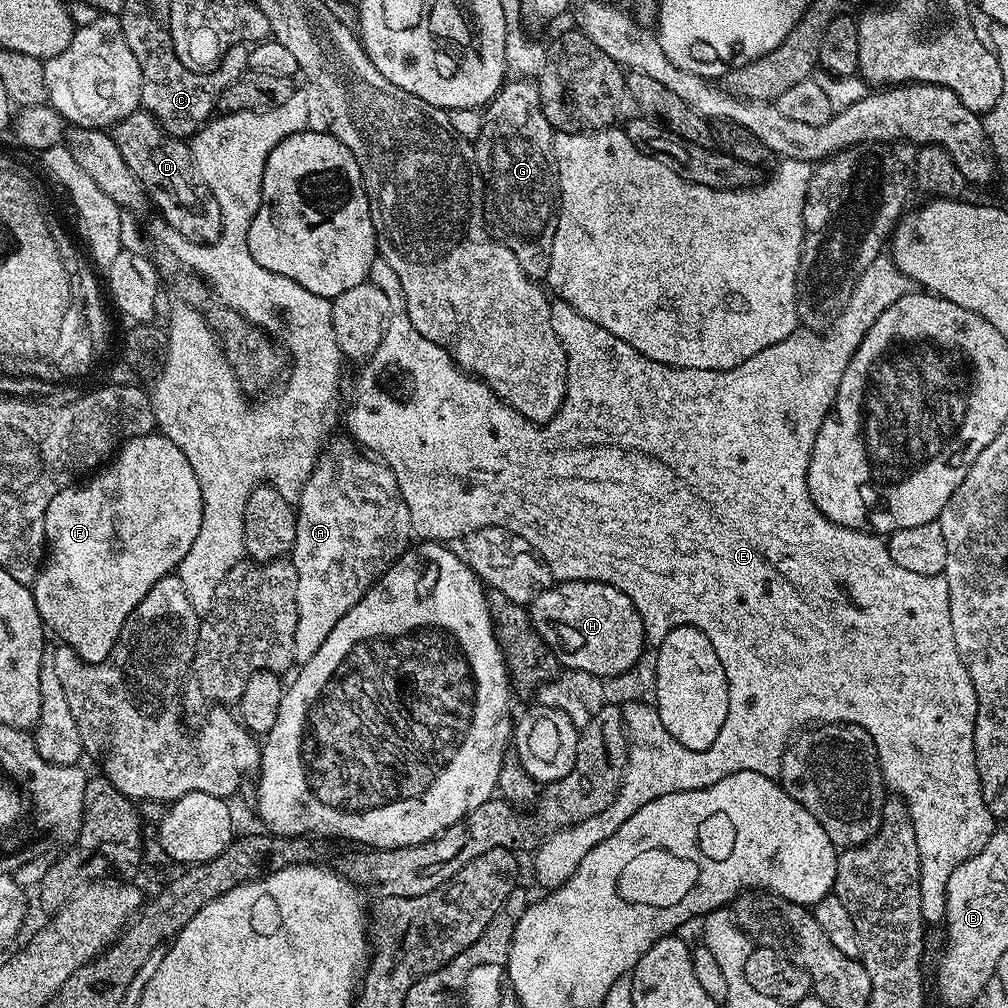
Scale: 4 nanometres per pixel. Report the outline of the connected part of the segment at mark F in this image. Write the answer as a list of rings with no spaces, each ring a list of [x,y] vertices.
[[[156,430],[147,432],[145,436],[135,436],[133,440],[124,441],[103,467],[93,471],[83,482],[71,484],[66,490],[58,490],[58,494],[54,494],[53,500],[50,501],[50,506],[46,506],[46,555],[40,573],[36,575],[36,582],[31,585],[34,602],[38,606],[38,614],[44,619],[45,629],[51,635],[53,632],[60,639],[61,645],[74,649],[86,662],[104,663],[112,655],[116,641],[120,639],[120,631],[124,629],[126,618],[130,618],[134,606],[138,606],[138,602],[146,598],[148,591],[159,580],[173,575],[179,569],[182,558],[186,558],[190,546],[194,546],[194,538],[198,538],[198,530],[202,530],[202,490],[198,486],[198,478],[194,478],[190,462],[186,462],[186,454],[182,454],[182,450],[178,450],[178,446],[170,442],[170,438],[161,436]]]

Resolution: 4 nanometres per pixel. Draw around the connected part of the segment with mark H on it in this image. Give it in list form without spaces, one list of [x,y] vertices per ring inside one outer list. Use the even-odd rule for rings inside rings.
[[[561,580],[538,593],[530,605],[534,630],[556,655],[557,665],[601,678],[630,671],[646,652],[644,623],[622,590],[597,580]]]

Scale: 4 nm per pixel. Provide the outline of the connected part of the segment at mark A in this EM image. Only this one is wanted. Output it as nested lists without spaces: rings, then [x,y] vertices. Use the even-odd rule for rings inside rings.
[[[333,439],[332,449],[330,444],[327,450],[321,451],[295,505],[296,537],[290,559],[298,574],[298,626],[294,630],[294,660],[300,666],[318,654],[322,642],[330,638],[330,630],[342,622],[345,614],[368,593],[377,578],[403,552],[408,551],[414,540],[412,515],[400,496],[392,471],[379,459],[357,451],[351,439],[343,439]]]

